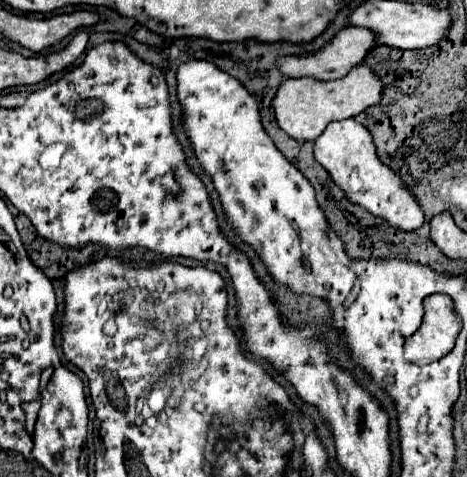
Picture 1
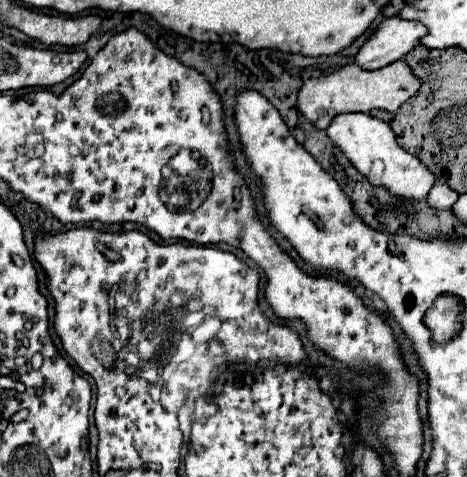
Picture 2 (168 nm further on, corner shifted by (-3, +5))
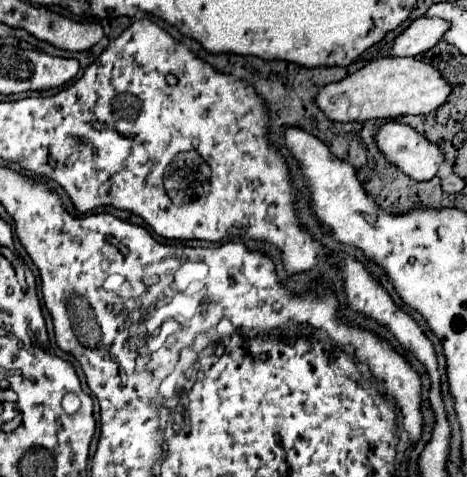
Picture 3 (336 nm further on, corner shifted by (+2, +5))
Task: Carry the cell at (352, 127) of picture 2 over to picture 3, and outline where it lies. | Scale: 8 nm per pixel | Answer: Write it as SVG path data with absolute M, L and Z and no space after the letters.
M384 122L376 132L374 132L374 144L376 148L382 152L382 156L386 158L388 164L396 166L402 174L406 174L408 178L416 180L416 182L428 182L438 174L440 164L444 162L444 158L440 156L438 146L430 144L422 134L418 134L414 128L400 124L400 122Z

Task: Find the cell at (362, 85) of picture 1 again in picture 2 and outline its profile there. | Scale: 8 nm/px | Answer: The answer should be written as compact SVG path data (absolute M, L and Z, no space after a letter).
M401 60L379 70L365 70L351 64L333 74L307 80L299 92L297 104L299 104L299 112L307 120L311 120L317 128L325 130L331 124L331 120L343 112L371 112L375 108L397 112L405 100L417 96L419 88L421 88L421 80L415 78L411 66L407 66Z

